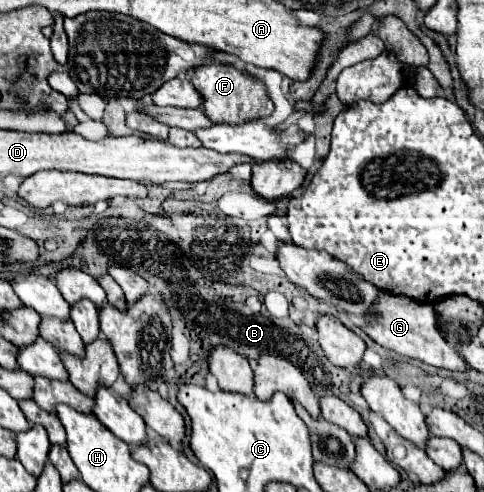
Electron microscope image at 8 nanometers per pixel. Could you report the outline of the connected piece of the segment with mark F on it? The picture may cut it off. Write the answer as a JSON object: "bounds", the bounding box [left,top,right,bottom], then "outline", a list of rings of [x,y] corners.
{"bounds":[192,62,274,124],"outline":[[[210,62],[204,66],[198,66],[192,78],[194,88],[206,98],[204,110],[210,120],[216,124],[242,124],[246,120],[256,120],[272,114],[274,104],[268,96],[268,88],[264,80],[252,76],[246,70],[238,70],[232,64],[220,64],[220,62]]]}

